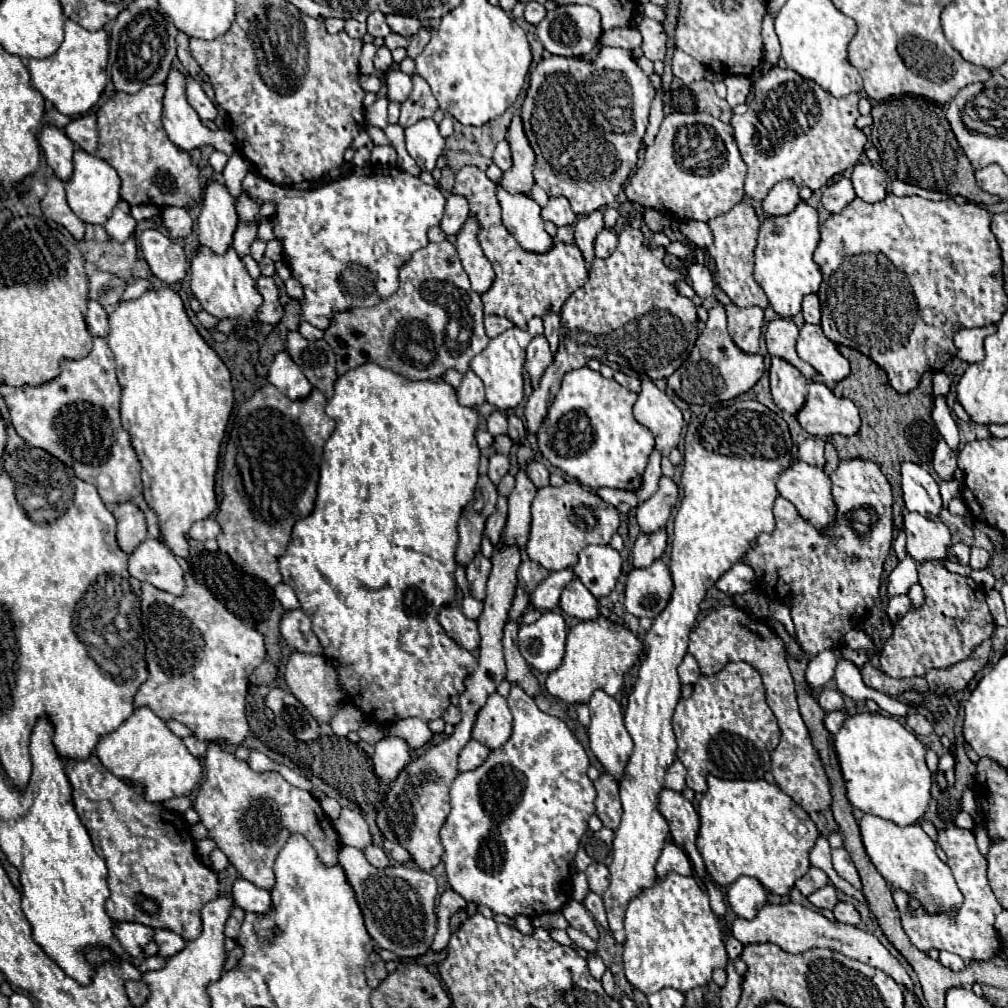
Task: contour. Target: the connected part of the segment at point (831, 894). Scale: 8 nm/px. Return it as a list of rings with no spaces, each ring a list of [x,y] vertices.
[[[829,883],[829,885],[825,885],[823,889],[811,893],[811,895],[809,895],[809,901],[811,901],[817,909],[833,909],[835,903],[839,903],[837,889]]]

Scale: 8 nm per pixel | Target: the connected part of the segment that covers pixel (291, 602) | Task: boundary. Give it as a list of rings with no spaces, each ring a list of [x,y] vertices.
[[[285,583],[277,585],[277,587],[275,587],[275,595],[277,595],[277,599],[281,601],[281,605],[283,605],[283,609],[285,609],[285,611],[291,611],[291,609],[299,609],[299,601],[297,601],[297,595],[293,593],[293,589],[291,589],[289,585],[285,585]]]

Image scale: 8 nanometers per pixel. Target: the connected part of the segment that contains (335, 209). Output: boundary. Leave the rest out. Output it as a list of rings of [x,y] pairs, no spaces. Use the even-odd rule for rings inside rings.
[[[365,165],[361,169],[353,169],[351,175],[309,191],[281,187],[249,173],[243,179],[243,191],[247,191],[247,195],[255,201],[275,203],[275,215],[271,217],[273,235],[285,249],[285,261],[291,269],[291,275],[303,285],[305,299],[301,313],[305,321],[317,329],[327,329],[335,311],[371,307],[381,297],[391,295],[399,285],[399,269],[417,249],[429,243],[427,229],[441,223],[445,207],[445,197],[437,187],[423,183],[419,177],[413,177],[399,167],[387,165]]]

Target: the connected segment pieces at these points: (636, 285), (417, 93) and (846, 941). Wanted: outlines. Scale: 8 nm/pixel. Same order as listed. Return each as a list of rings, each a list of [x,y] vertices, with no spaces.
[[[627,227],[619,235],[615,253],[609,259],[593,261],[589,281],[577,289],[561,309],[559,351],[527,399],[525,419],[531,433],[537,433],[539,425],[547,417],[549,405],[559,391],[561,377],[571,369],[583,367],[589,359],[629,367],[637,373],[645,373],[653,381],[659,381],[667,379],[689,357],[697,339],[695,305],[691,299],[677,293],[675,281],[681,279],[681,273],[677,269],[669,269],[663,263],[663,257],[663,247],[651,251],[645,245],[643,233]]]
[[[417,73],[411,79],[413,79],[413,93],[401,103],[401,117],[397,121],[401,127],[409,127],[409,125],[417,123],[419,119],[433,117],[433,113],[439,107],[437,99],[431,93],[429,83],[423,77],[419,77]]]
[[[769,903],[751,921],[737,917],[731,925],[731,933],[743,945],[755,945],[755,943],[767,943],[769,941],[769,943],[779,945],[787,953],[803,953],[811,947],[827,947],[827,949],[833,949],[833,951],[847,955],[849,959],[867,963],[875,969],[881,969],[885,975],[895,979],[901,987],[913,989],[913,981],[907,975],[905,967],[899,963],[899,959],[895,955],[889,953],[887,947],[883,947],[883,943],[873,933],[863,931],[859,927],[853,927],[853,925],[839,923],[835,919],[827,919],[821,913],[807,909],[799,903],[779,903],[779,905]]]

